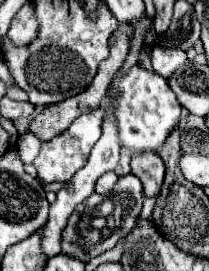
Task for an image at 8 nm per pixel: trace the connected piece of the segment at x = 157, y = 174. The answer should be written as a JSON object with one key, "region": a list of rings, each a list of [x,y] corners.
{"region":[[[137,154],[131,160],[131,172],[141,180],[145,196],[155,196],[161,190],[165,164],[157,154]]]}

